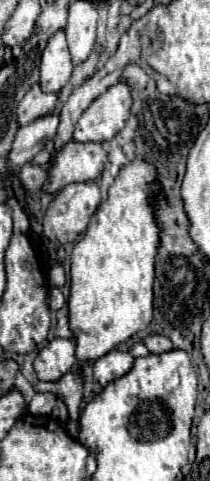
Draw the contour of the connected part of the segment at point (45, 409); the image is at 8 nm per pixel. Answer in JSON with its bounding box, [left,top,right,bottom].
[28,393,56,415]

